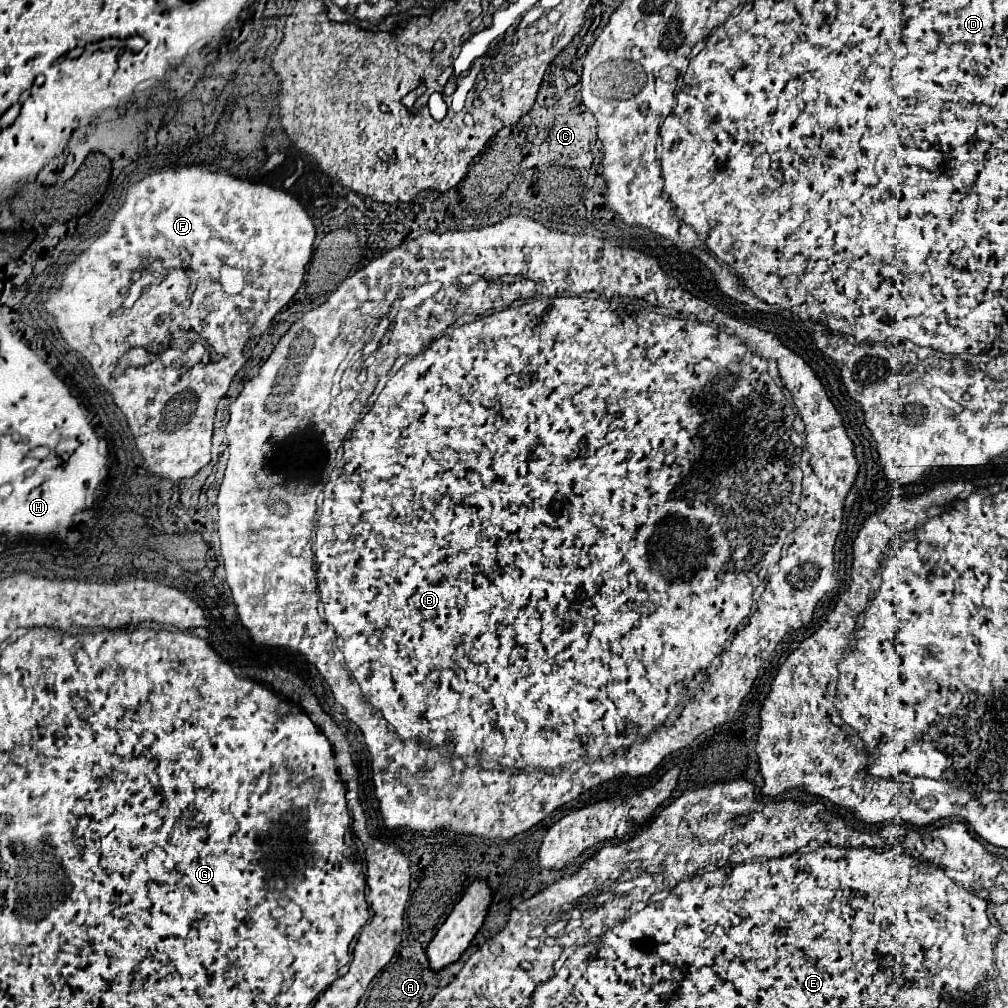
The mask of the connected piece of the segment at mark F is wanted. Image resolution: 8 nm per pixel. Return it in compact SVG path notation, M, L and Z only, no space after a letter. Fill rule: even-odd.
M168 169L132 183L108 231L66 267L62 283L46 301L44 311L54 317L68 347L90 361L94 375L124 413L150 475L176 483L210 463L216 405L234 375L250 359L252 347L270 327L274 315L302 285L306 265L312 259L314 237L316 229L304 205L282 189L242 181L226 171ZM154 261L162 261L162 267L172 275L160 285L144 289L136 305L124 309L122 283L132 279L132 269ZM134 347L150 353L150 361L138 367L130 365L124 371L118 369L122 355Z

